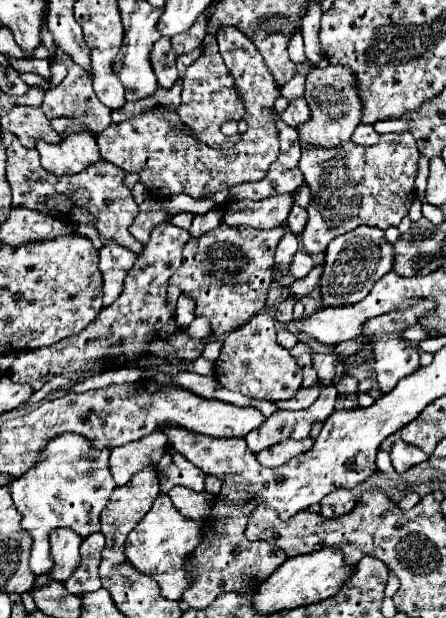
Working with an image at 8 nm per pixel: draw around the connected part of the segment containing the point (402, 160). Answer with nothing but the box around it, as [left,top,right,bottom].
[299,134,419,256]

